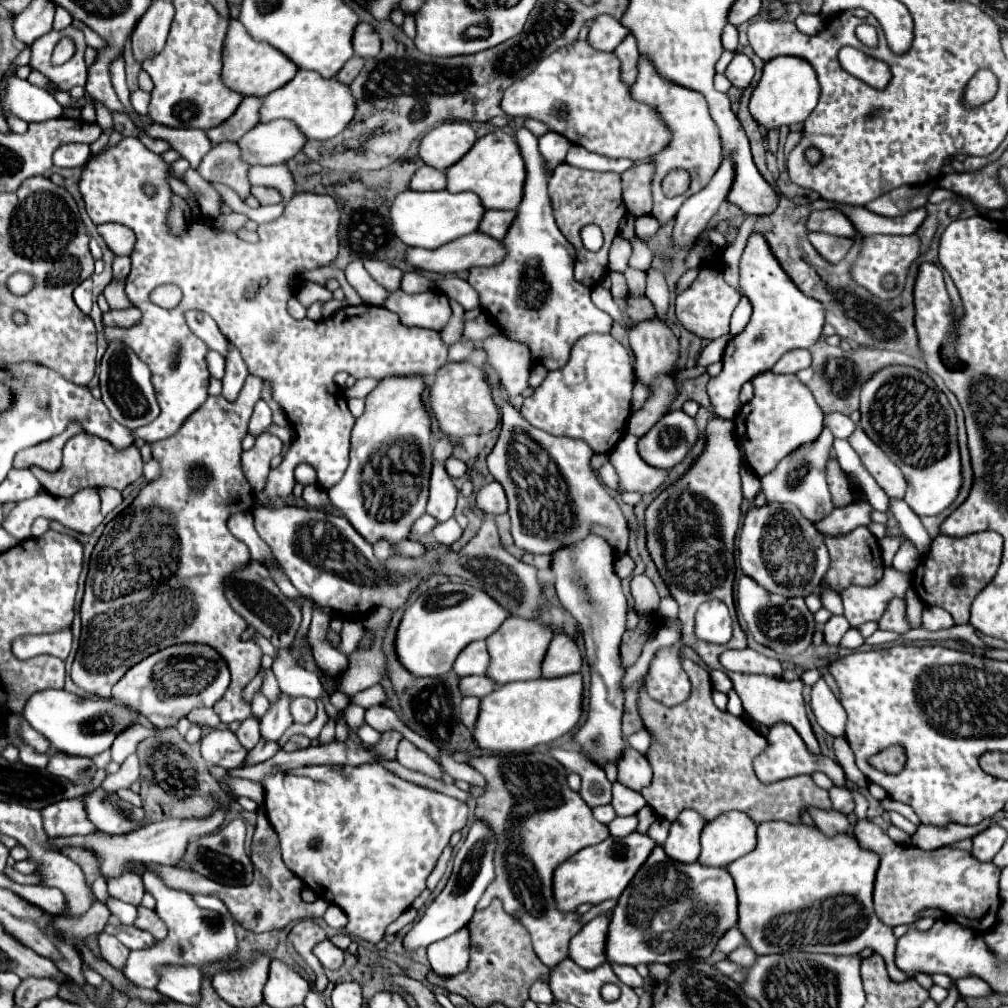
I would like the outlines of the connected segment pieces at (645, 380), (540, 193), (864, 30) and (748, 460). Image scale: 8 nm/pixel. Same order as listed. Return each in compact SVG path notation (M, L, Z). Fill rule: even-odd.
M655 318L655 320L643 322L629 330L629 346L635 356L637 382L649 386L649 392L651 392L649 400L637 412L631 414L629 426L627 426L629 434L641 438L661 420L661 416L665 416L669 412L671 402L679 396L679 386L673 380L673 374L677 370L677 360L679 360L679 340L659 318Z
M521 128L517 130L515 138L525 160L527 182L517 218L503 240L503 244L507 246L507 256L497 266L471 268L467 282L477 290L483 312L493 322L497 322L497 326L509 340L525 344L533 362L543 364L547 370L557 370L559 366L567 364L575 340L591 332L609 332L613 318L591 302L591 288L573 278L575 248L567 242L567 238L555 224L551 200L547 194L549 174L545 170L545 160L541 158L537 148L537 136L527 128ZM529 262L537 262L537 278L543 278L543 284L547 284L547 296L539 308L521 308L517 304L517 300L521 298L521 282L525 278L525 268Z
M861 24L861 26L857 26L857 38L865 44L865 46L877 46L877 32L875 32L875 28L873 26L869 26L869 24Z
M757 374L753 380L753 400L735 416L735 438L741 450L741 462L755 474L769 474L777 462L803 444L817 440L823 430L823 412L815 404L813 394L795 374Z

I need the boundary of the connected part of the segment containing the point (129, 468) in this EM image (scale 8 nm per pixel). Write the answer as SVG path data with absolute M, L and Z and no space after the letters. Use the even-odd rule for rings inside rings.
M77 434L67 440L63 448L63 464L57 472L45 472L37 466L31 468L35 478L41 482L47 494L57 496L57 498L69 498L81 488L117 488L125 490L133 482L137 482L143 476L143 460L139 454L139 448L131 444L129 448L113 448L107 440L101 440L97 436L89 434Z

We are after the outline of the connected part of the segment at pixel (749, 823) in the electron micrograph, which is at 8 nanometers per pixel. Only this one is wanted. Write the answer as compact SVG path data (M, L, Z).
M725 812L711 820L701 834L701 856L703 866L729 866L733 860L749 854L757 846L757 824L743 812Z

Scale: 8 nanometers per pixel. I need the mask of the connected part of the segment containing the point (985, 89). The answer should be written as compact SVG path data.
M990 70L978 71L965 88L965 106L975 108L985 104L995 96L997 89L998 81Z

